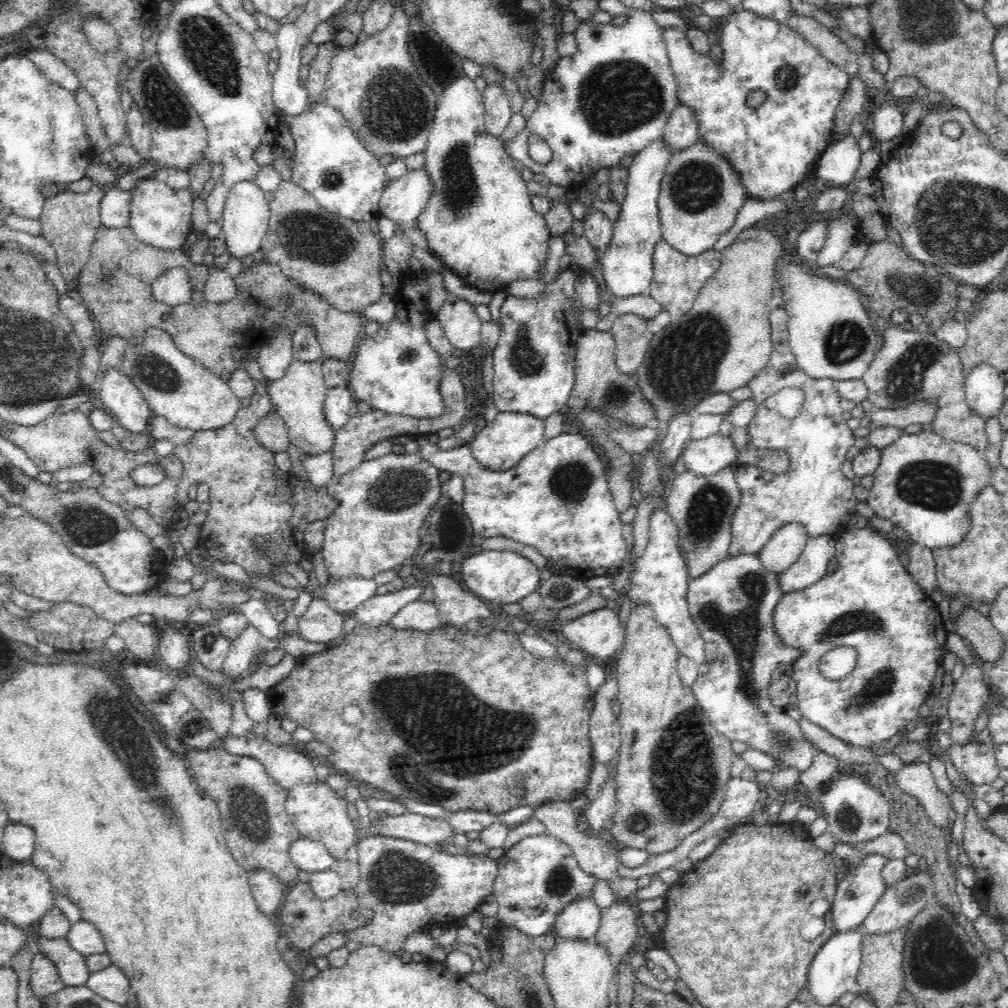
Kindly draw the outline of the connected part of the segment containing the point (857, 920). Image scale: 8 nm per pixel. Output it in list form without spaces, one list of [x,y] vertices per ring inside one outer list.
[[[865,854],[864,858],[848,867],[848,872],[839,880],[835,890],[832,908],[829,911],[833,919],[833,933],[850,933],[863,926],[864,920],[870,915],[885,890],[882,868],[889,861],[878,854]]]

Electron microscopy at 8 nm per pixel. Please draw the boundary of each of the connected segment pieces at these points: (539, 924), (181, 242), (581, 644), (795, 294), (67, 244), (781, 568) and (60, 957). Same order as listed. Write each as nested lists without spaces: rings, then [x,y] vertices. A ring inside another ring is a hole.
[[[541,834],[520,840],[499,858],[493,894],[499,904],[500,925],[518,929],[528,936],[554,932],[560,912],[580,897],[594,894],[597,878],[584,872],[572,848],[554,836]]]
[[[154,176],[142,178],[131,190],[131,201],[129,210],[129,227],[134,236],[144,244],[151,243],[152,246],[163,247],[164,250],[180,250],[186,248],[192,238],[194,231],[190,217],[190,206],[192,198],[191,190],[172,190],[168,184],[158,180]]]
[[[608,607],[568,620],[556,630],[561,636],[566,636],[574,648],[580,648],[587,658],[594,660],[600,658],[610,662],[625,642],[625,628],[618,611]]]
[[[785,255],[776,264],[776,280],[777,285],[783,289],[779,301],[789,317],[787,332],[790,349],[796,359],[796,364],[792,368],[802,370],[814,379],[828,378],[834,381],[863,379],[866,370],[876,357],[876,350],[880,348],[880,338],[876,336],[871,324],[873,316],[860,302],[860,295],[846,281],[823,276],[815,269],[804,267],[798,261],[788,261],[787,257]]]
[[[98,181],[92,183],[90,190],[85,193],[76,193],[68,189],[46,198],[39,218],[41,228],[38,234],[53,246],[56,266],[66,282],[77,278],[88,262],[91,246],[101,225],[99,208],[103,200],[103,184]]]
[[[788,523],[776,530],[760,550],[758,558],[768,571],[776,575],[782,574],[798,560],[808,539],[802,525]]]
[[[32,935],[31,948],[41,956],[48,957],[60,973],[60,980],[66,987],[82,986],[88,980],[88,965],[85,956],[76,952],[65,938],[44,938]]]

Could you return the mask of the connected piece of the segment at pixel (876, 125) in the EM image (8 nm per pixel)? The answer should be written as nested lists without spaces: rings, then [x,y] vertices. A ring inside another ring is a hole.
[[[886,102],[873,112],[873,125],[875,144],[902,138],[903,114],[891,102]]]

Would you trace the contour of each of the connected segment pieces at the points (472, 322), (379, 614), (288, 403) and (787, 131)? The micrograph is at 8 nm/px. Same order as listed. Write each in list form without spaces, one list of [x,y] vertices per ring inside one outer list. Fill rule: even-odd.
[[[450,296],[440,308],[437,320],[444,328],[446,339],[458,350],[467,352],[481,344],[482,320],[466,300]]]
[[[406,583],[396,592],[372,596],[356,608],[352,615],[358,618],[358,624],[368,623],[371,626],[380,626],[381,623],[390,623],[392,616],[397,611],[418,600],[422,592],[424,592],[422,584],[412,586]]]
[[[293,360],[286,375],[278,380],[269,380],[263,387],[267,389],[271,406],[277,415],[286,423],[289,443],[299,451],[318,456],[322,452],[333,450],[336,445],[336,434],[324,415],[324,400],[327,386],[324,382],[323,361],[300,362]]]
[[[742,9],[734,11],[732,16],[726,18],[726,24],[722,26],[722,48],[724,48],[724,60],[722,64],[714,62],[712,56],[706,56],[706,54],[698,54],[690,44],[688,37],[684,34],[684,31],[677,29],[676,27],[664,27],[662,28],[662,36],[666,43],[666,50],[668,58],[670,59],[670,66],[672,72],[676,77],[679,90],[679,102],[678,105],[689,108],[695,116],[697,124],[697,142],[705,144],[711,152],[717,154],[717,156],[724,157],[724,160],[728,161],[728,164],[732,165],[733,172],[737,174],[737,180],[740,180],[740,184],[744,185],[745,192],[748,192],[749,196],[758,199],[772,199],[777,195],[782,194],[788,190],[796,188],[795,184],[799,183],[806,173],[816,170],[818,166],[818,160],[822,156],[822,153],[828,148],[828,145],[832,142],[834,134],[834,116],[836,116],[836,108],[842,103],[842,98],[850,86],[851,76],[835,63],[830,62],[824,55],[820,54],[820,51],[809,43],[803,35],[796,32],[788,24],[779,22],[776,19],[764,18],[763,15],[754,14],[750,10]],[[754,90],[762,90],[767,95],[767,100],[760,104],[760,106],[748,107],[747,96]]]

